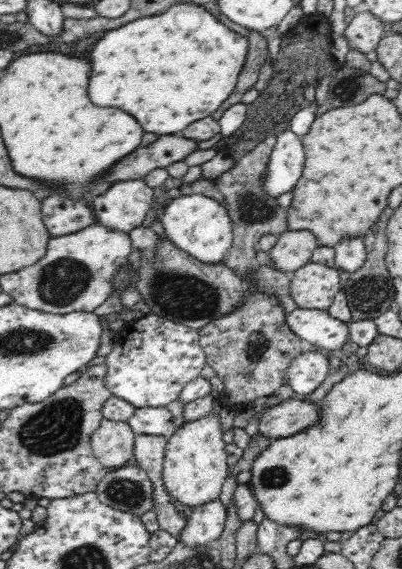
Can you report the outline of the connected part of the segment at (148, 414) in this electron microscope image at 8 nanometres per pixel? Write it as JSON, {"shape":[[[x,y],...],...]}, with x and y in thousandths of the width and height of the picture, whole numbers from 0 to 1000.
{"shape":[[[413,715],[336,719],[316,740],[336,764],[403,764],[420,770],[433,761],[433,731]]]}

